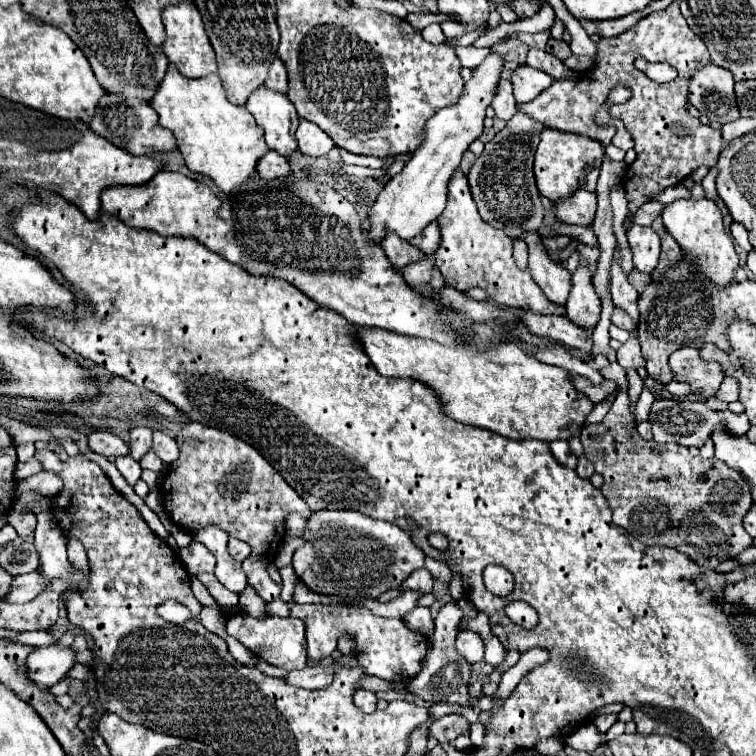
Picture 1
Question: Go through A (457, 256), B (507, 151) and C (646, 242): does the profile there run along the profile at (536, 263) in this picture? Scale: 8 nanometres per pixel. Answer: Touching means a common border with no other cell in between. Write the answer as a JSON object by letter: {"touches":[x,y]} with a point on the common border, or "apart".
{"A":{"touches":[542,289]},"B":{"touches":[527,231]},"C":"apart"}

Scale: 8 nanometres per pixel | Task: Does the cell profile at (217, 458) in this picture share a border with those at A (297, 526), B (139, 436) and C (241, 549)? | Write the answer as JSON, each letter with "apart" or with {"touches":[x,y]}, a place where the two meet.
{"A":{"touches":[287,515]},"B":"apart","C":{"touches":[244,542]}}

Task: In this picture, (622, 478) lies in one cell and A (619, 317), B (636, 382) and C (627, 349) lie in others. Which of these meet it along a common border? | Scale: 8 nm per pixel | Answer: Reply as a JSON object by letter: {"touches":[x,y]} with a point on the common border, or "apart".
{"A":{"touches":[610,316]},"B":{"touches":[627,392]},"C":{"touches":[618,363]}}

